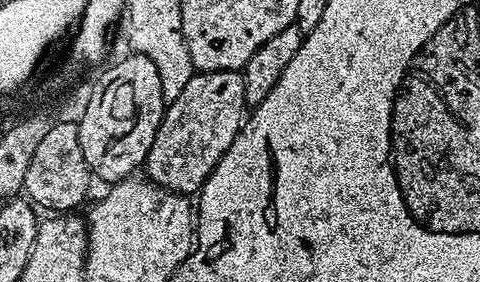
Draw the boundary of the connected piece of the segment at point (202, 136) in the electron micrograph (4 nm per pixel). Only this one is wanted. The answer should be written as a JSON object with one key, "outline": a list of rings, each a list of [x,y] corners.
{"outline":[[[240,71],[196,72],[185,82],[181,94],[166,105],[163,121],[159,123],[145,161],[146,179],[171,192],[198,193],[242,128],[246,106]]]}

